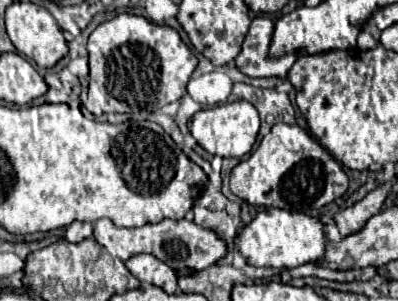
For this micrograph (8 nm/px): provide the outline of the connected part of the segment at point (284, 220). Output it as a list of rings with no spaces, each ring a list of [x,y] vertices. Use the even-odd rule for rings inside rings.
[[[269,208],[259,212],[247,226],[237,232],[237,248],[241,256],[251,266],[271,266],[271,268],[295,268],[307,262],[315,262],[325,252],[325,232],[317,218],[305,216],[301,212],[287,212],[281,208]]]

